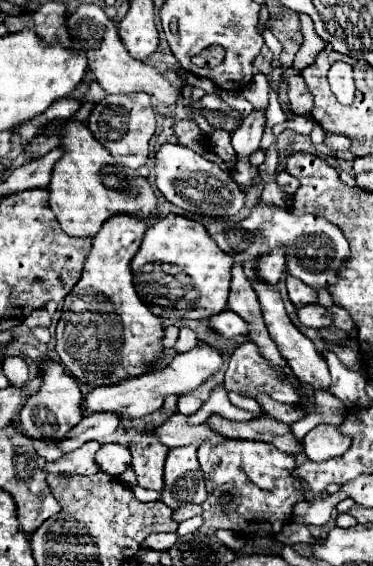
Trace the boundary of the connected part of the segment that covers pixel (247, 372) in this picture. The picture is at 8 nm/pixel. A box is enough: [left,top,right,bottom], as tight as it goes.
[224,341,316,411]

